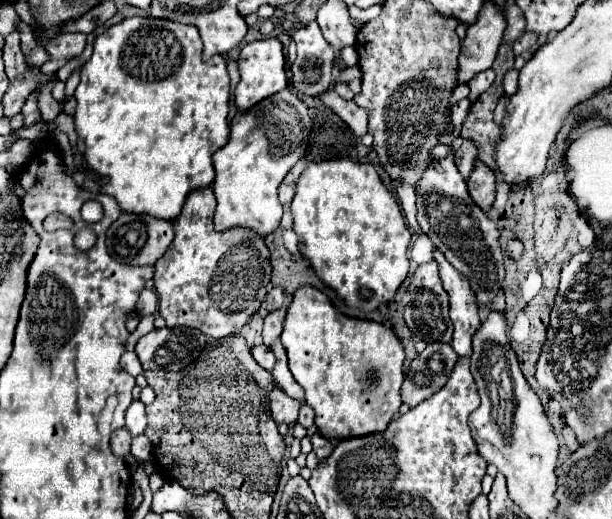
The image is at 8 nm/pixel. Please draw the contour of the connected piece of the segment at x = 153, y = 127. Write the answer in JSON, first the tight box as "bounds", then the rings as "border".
{"bounds":[73,16,229,220],"border":[[[135,16],[135,18],[125,18],[121,24],[111,26],[109,30],[105,30],[103,34],[97,36],[95,44],[93,44],[93,54],[87,60],[87,64],[81,68],[81,82],[75,90],[75,100],[77,100],[77,108],[73,114],[75,120],[75,130],[77,136],[85,142],[85,162],[87,166],[95,172],[97,182],[99,178],[107,178],[107,182],[99,182],[99,190],[101,194],[107,194],[111,198],[117,200],[119,208],[127,214],[149,214],[153,218],[161,218],[161,220],[175,220],[177,214],[181,212],[181,206],[187,198],[189,192],[199,190],[199,188],[207,188],[215,182],[215,170],[211,164],[211,156],[215,150],[219,150],[221,146],[227,144],[229,140],[229,124],[227,124],[227,114],[229,114],[229,74],[227,74],[227,64],[223,60],[223,56],[213,56],[207,62],[201,58],[201,38],[199,38],[199,30],[195,26],[185,26],[179,22],[171,22],[171,20],[163,20],[163,18],[143,18],[143,16]]]}

